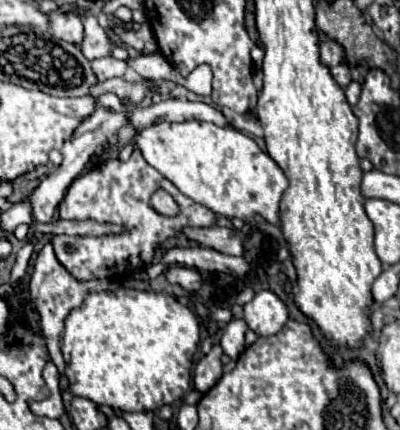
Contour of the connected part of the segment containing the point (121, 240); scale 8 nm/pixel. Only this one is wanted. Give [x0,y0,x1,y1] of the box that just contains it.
[52,149,216,281]

